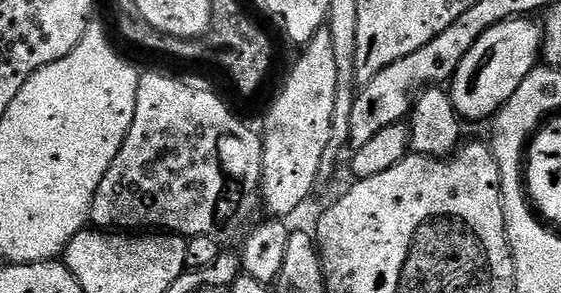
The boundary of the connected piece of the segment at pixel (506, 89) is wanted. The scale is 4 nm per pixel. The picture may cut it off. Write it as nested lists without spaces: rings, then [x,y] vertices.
[[[529,17],[513,18],[496,24],[496,28],[488,28],[488,32],[472,44],[468,56],[460,60],[460,68],[456,68],[448,83],[448,93],[459,118],[467,123],[493,119],[498,109],[512,100],[512,92],[516,92],[539,65],[541,52],[541,25]]]

